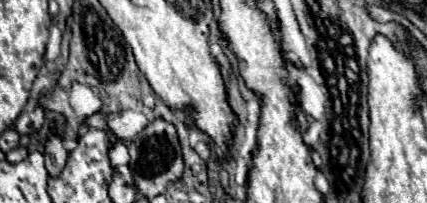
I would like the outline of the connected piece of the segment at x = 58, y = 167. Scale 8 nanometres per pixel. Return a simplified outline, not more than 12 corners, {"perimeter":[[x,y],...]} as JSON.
{"perimeter":[[59,136],[45,146],[45,168],[59,176],[67,162],[67,150]]}

